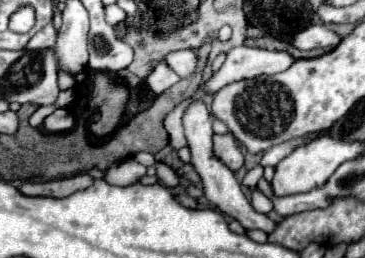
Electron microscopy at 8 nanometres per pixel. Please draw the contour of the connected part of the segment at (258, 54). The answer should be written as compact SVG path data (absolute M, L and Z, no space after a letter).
M239 46L229 50L223 66L217 72L213 72L207 82L201 84L201 90L205 94L215 94L223 86L237 80L283 72L287 70L287 66L291 66L291 62L293 62L293 56L287 52L269 52L261 48L251 48L251 46Z

